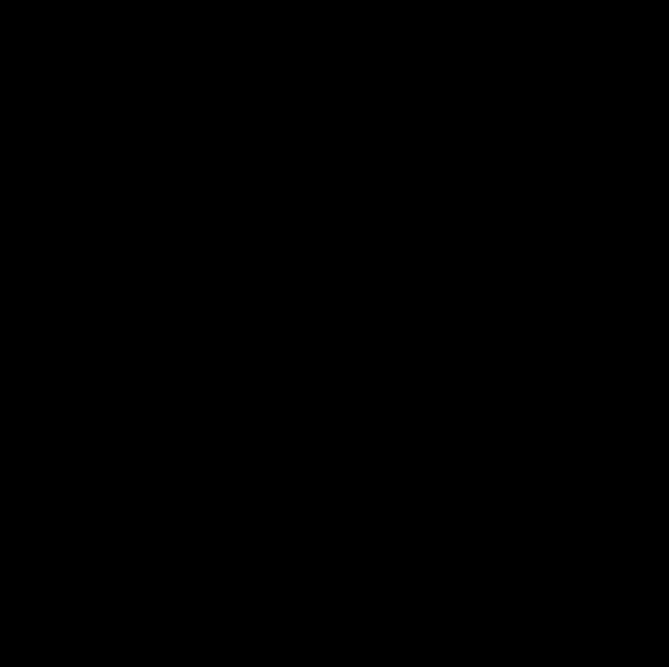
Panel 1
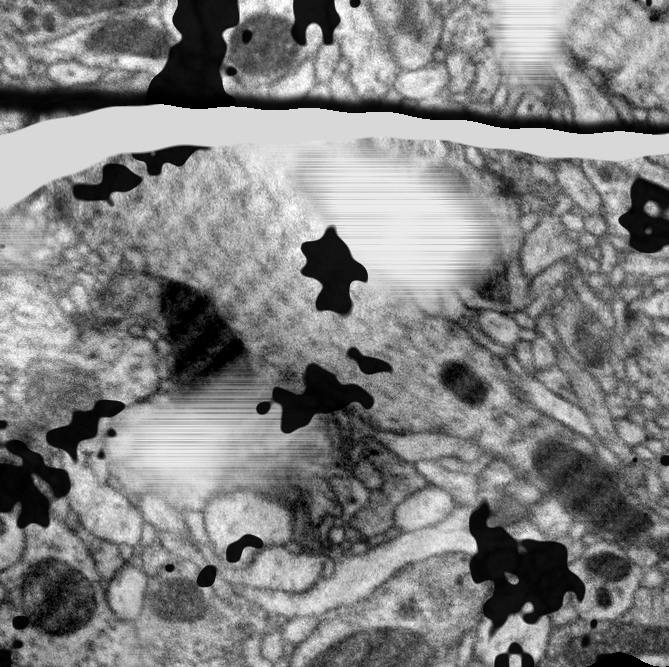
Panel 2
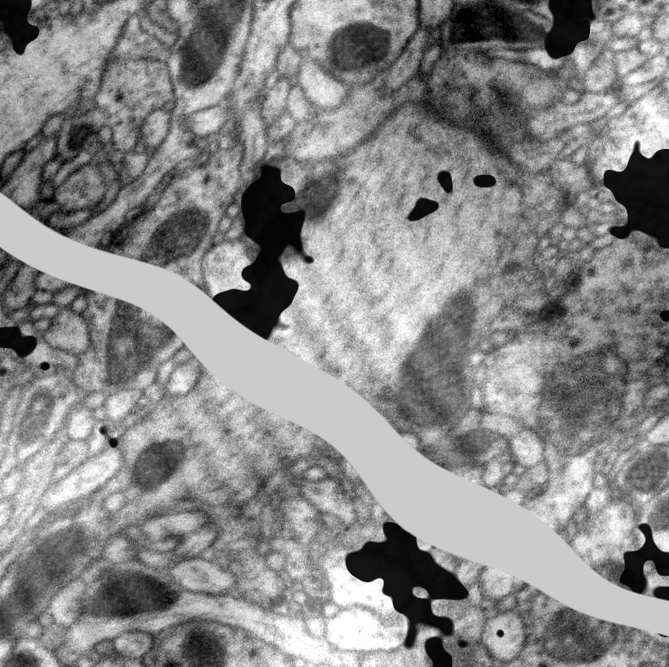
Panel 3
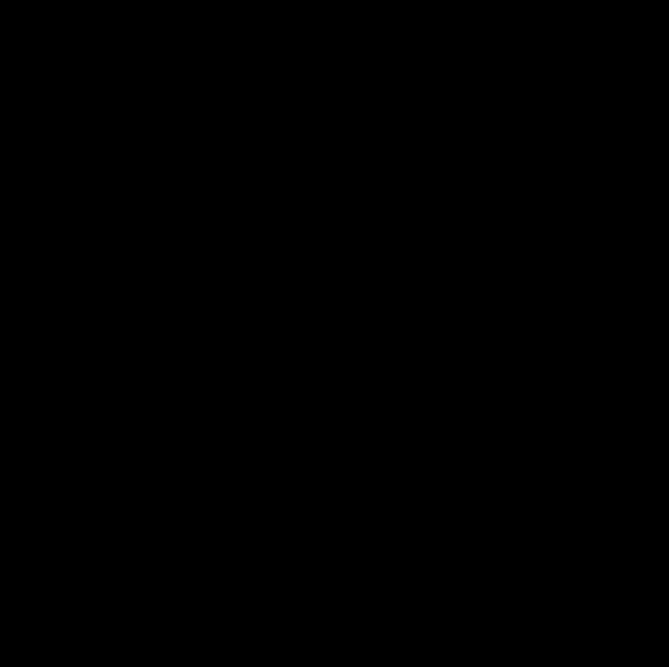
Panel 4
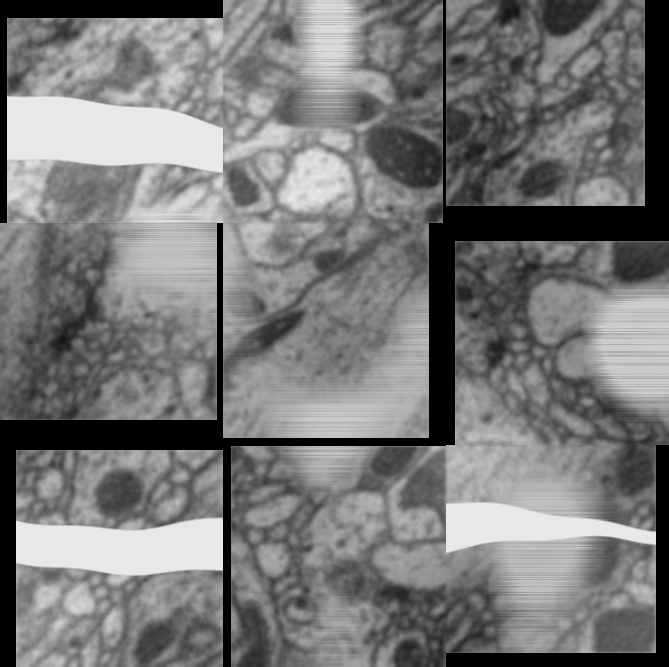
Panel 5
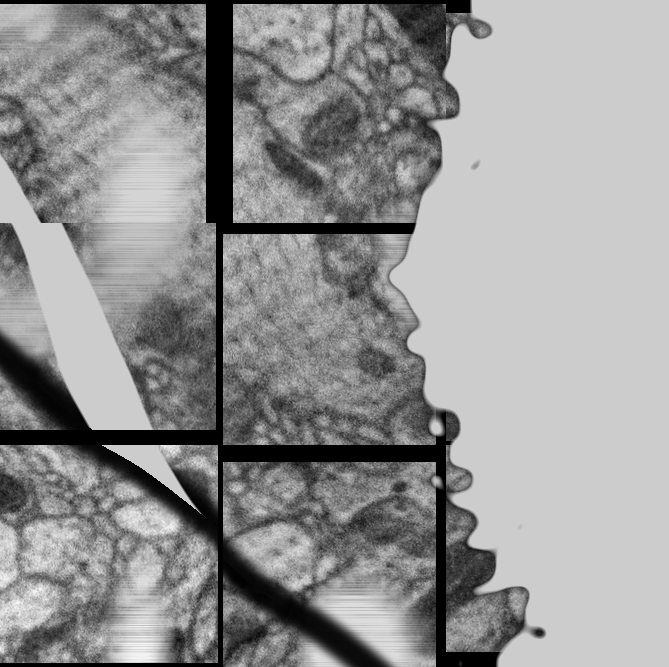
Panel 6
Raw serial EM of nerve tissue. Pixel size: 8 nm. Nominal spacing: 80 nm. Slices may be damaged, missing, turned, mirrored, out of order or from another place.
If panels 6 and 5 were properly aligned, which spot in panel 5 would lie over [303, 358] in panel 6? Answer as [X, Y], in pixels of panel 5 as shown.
[487, 489]

